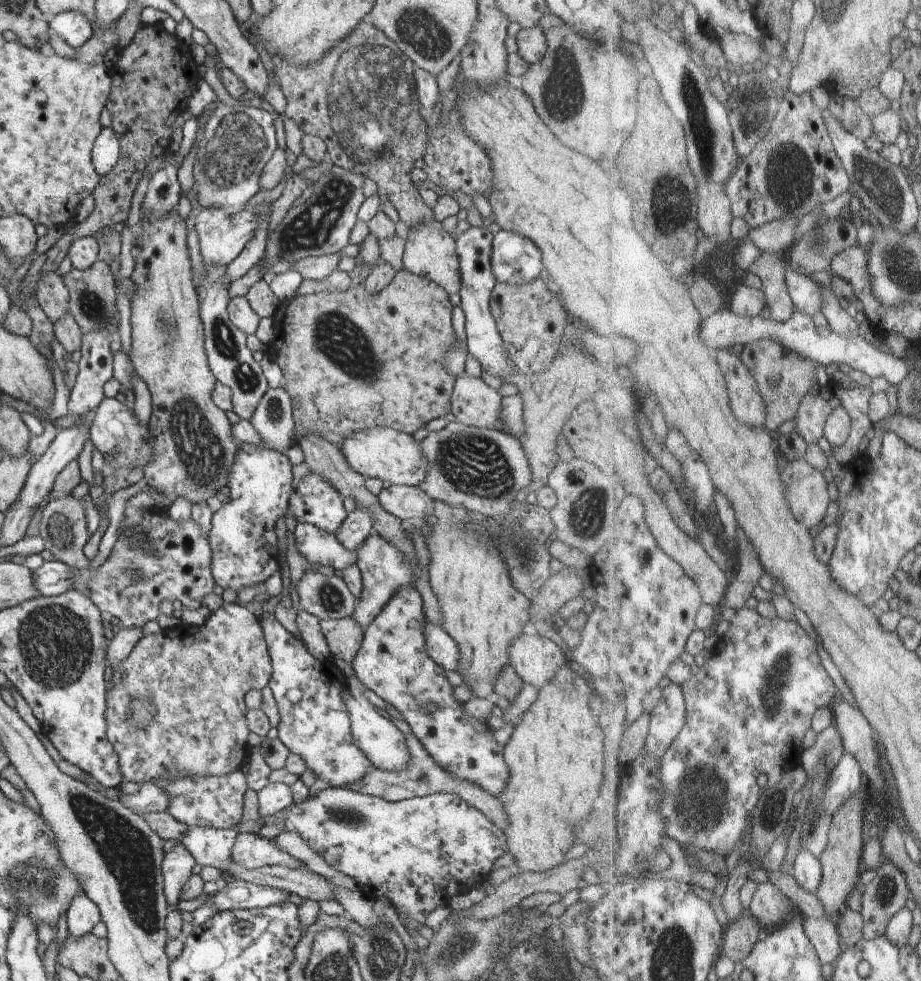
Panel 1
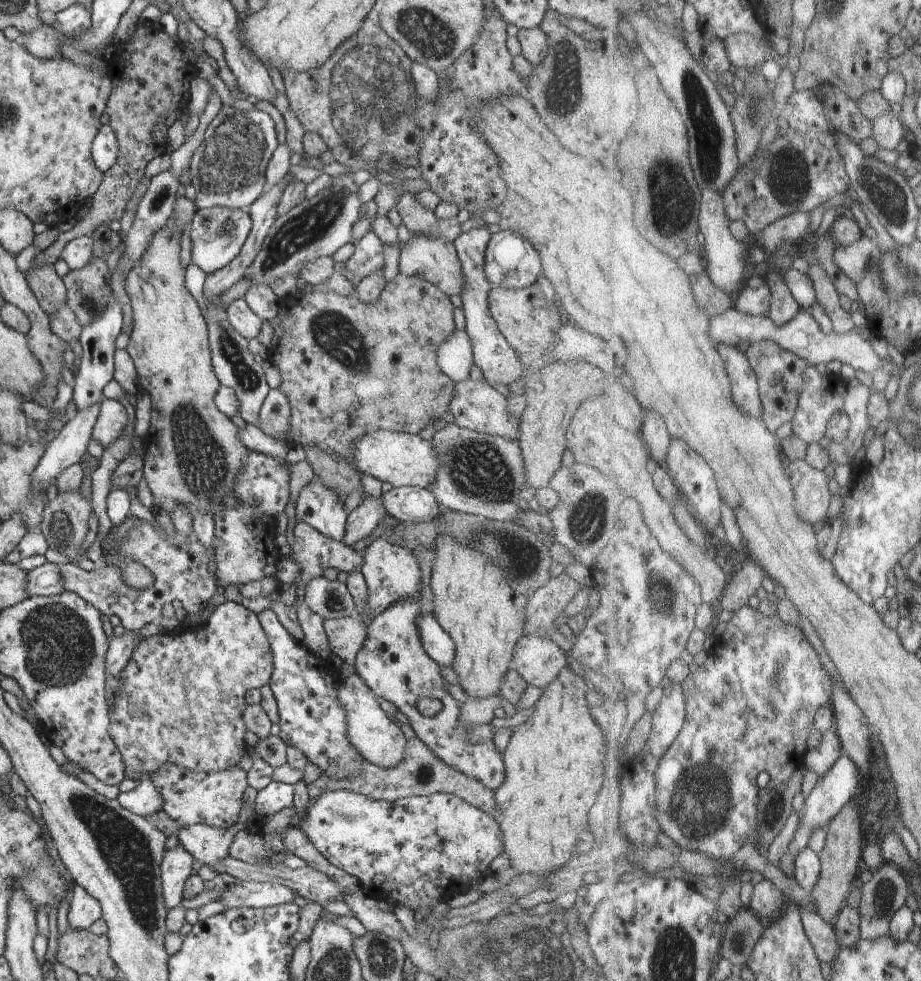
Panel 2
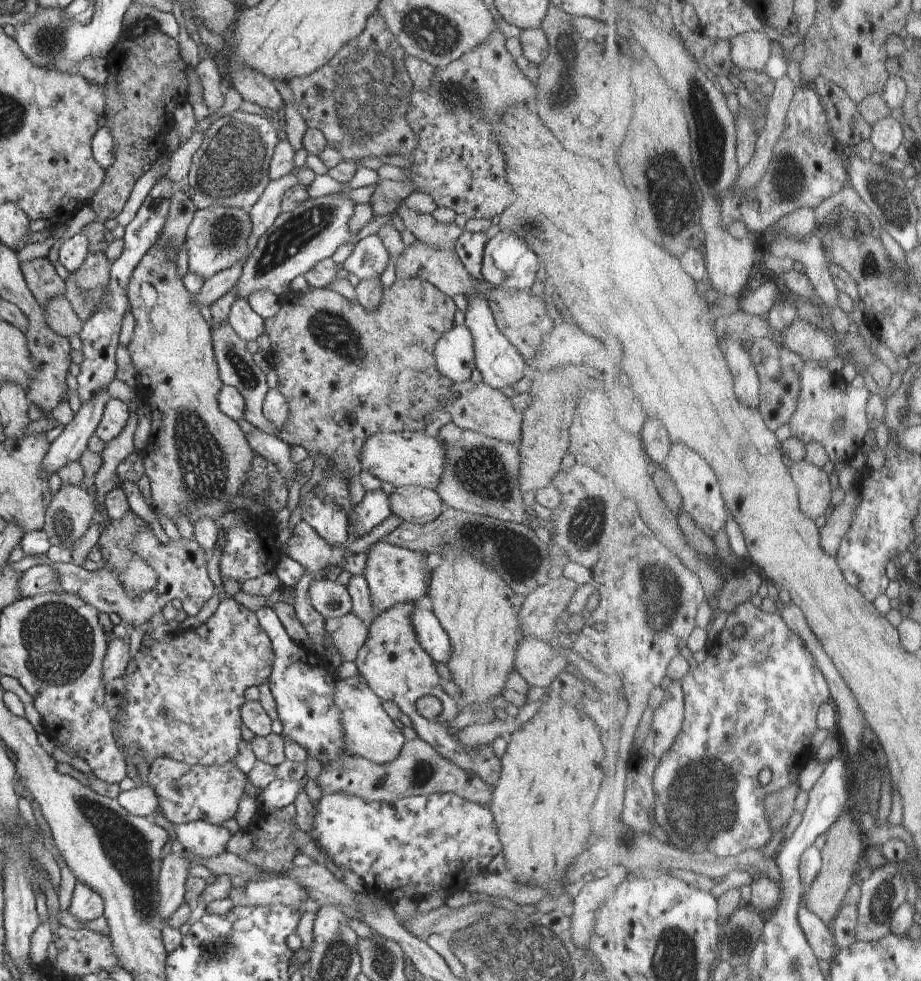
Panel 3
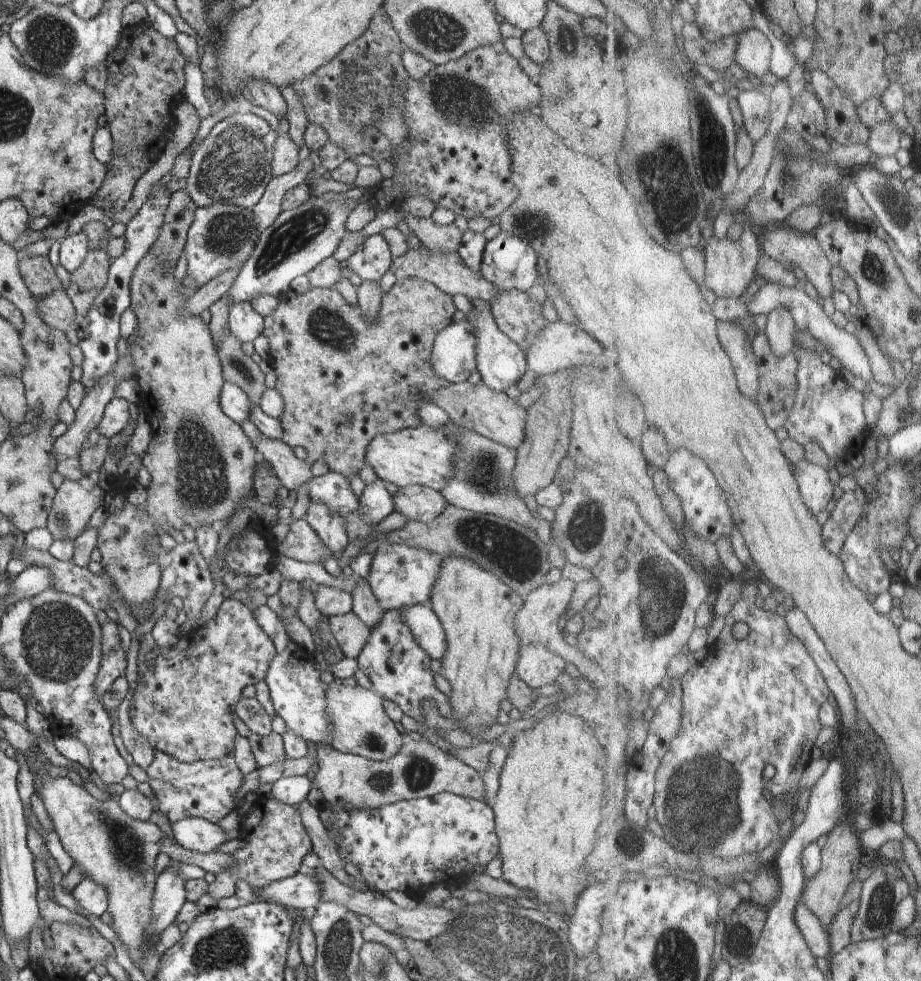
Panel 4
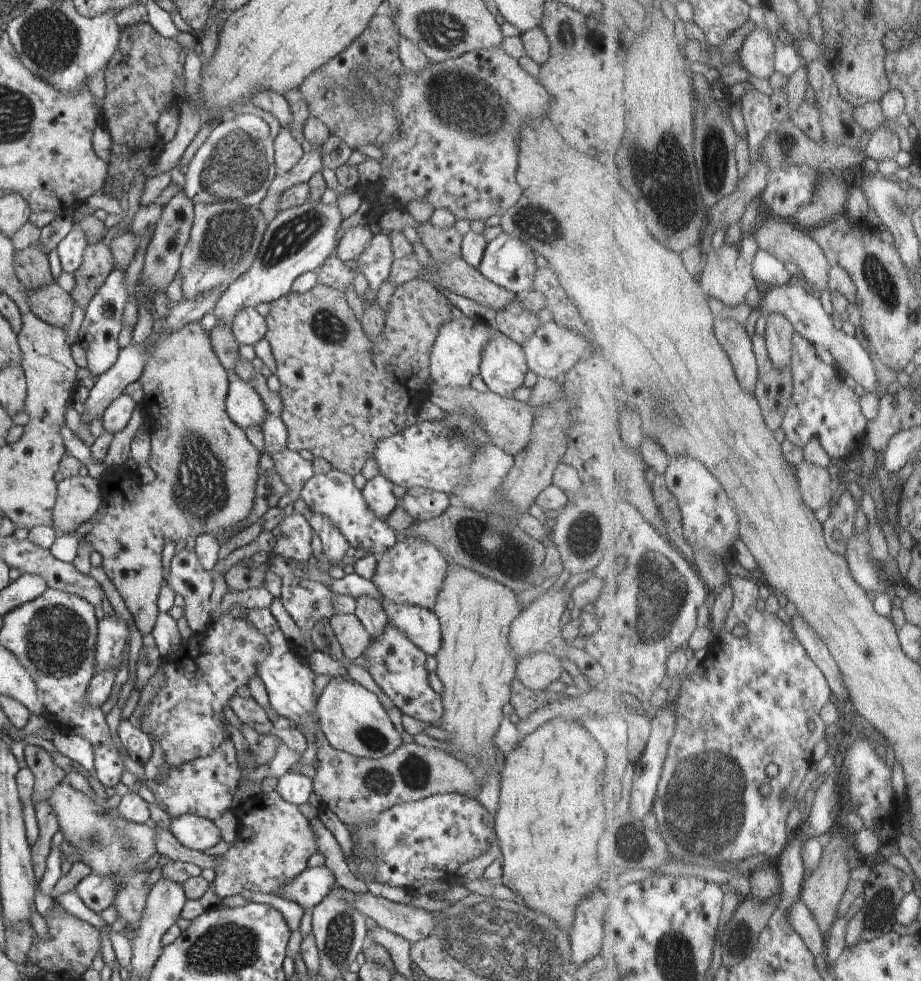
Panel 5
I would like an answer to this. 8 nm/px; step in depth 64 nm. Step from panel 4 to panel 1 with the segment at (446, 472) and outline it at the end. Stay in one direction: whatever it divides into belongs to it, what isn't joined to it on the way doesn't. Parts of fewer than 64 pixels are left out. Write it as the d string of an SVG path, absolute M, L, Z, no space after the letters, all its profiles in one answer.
M373 427L352 434L339 448L346 463L364 478L377 478L392 485L422 485L428 472L428 460L416 438L389 427Z

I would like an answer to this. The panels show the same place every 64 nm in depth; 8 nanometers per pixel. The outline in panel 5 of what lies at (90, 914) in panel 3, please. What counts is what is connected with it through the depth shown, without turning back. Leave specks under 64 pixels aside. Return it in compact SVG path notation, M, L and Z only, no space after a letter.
M90 873L75 888L76 894L96 914L102 914L116 896L116 882L106 876Z

